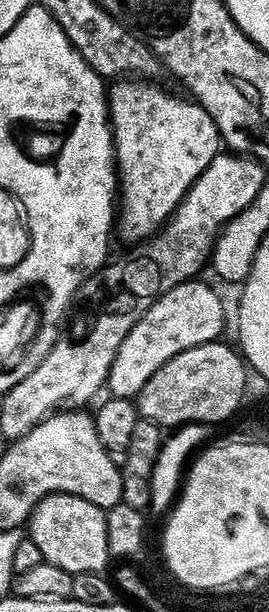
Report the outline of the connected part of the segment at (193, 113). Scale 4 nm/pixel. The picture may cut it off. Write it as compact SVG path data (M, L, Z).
M123 81L113 91L113 130L117 148L117 167L122 187L122 236L139 241L156 234L156 227L162 228L172 220L194 188L195 184L210 169L214 159L221 154L225 140L219 133L215 118L198 102L190 98L178 99L159 87L134 87L134 82Z

